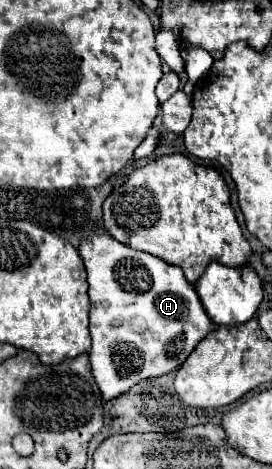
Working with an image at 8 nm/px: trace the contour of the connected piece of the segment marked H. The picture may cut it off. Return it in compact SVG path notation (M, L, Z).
M106 231L84 237L78 253L90 285L90 365L102 401L124 395L142 379L176 371L214 329L194 285L184 279L180 267L168 265L150 253L130 249Z

